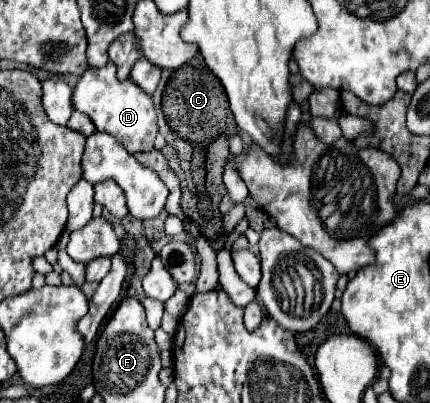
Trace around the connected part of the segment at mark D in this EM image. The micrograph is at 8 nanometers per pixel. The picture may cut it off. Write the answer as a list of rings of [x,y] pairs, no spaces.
[[[108,63],[98,69],[88,69],[78,85],[74,87],[72,95],[74,109],[86,113],[98,131],[104,131],[118,139],[118,143],[126,151],[152,151],[154,137],[158,133],[156,127],[156,111],[152,105],[152,97],[144,93],[132,79],[116,79],[116,65]]]

